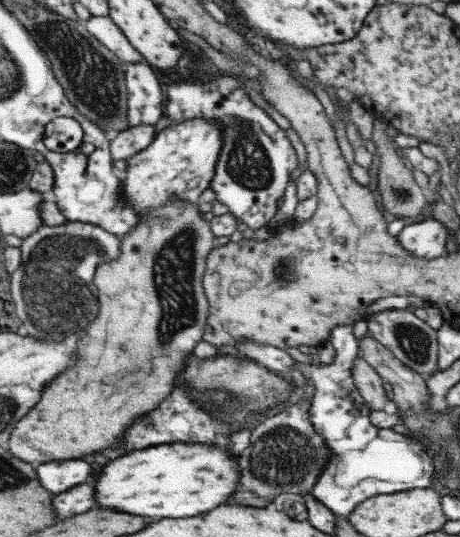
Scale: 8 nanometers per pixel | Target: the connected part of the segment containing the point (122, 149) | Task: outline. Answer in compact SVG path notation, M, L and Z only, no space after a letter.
M138 125L138 127L120 130L116 138L110 141L112 160L130 160L139 151L146 149L155 138L155 125Z

